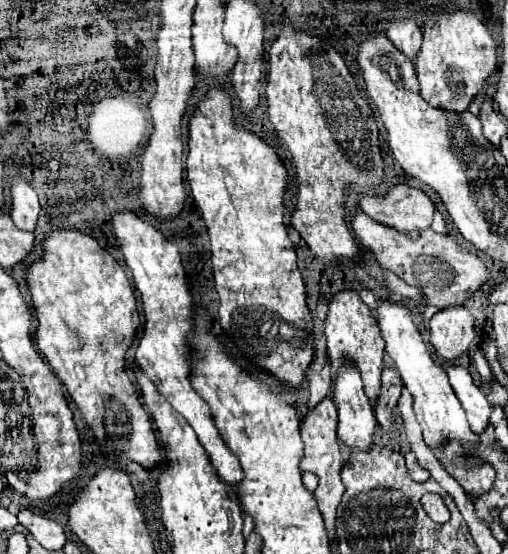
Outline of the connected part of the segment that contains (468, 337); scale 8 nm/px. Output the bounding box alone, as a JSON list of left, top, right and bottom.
[429,306,475,366]

